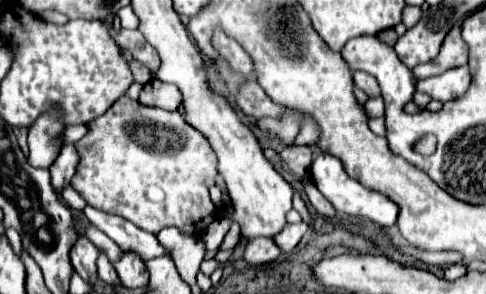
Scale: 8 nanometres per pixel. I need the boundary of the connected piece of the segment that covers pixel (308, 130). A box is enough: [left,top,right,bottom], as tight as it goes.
[295,119,319,145]

